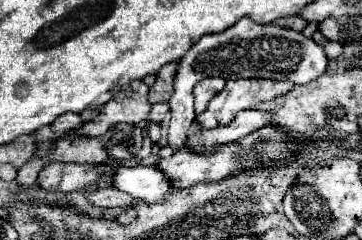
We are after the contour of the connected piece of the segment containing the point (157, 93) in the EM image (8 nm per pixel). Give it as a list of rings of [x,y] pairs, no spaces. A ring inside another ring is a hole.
[[[171,62],[169,66],[163,66],[157,72],[157,80],[155,84],[149,88],[149,102],[157,104],[157,102],[167,102],[173,94],[173,76],[177,70],[177,62]]]

